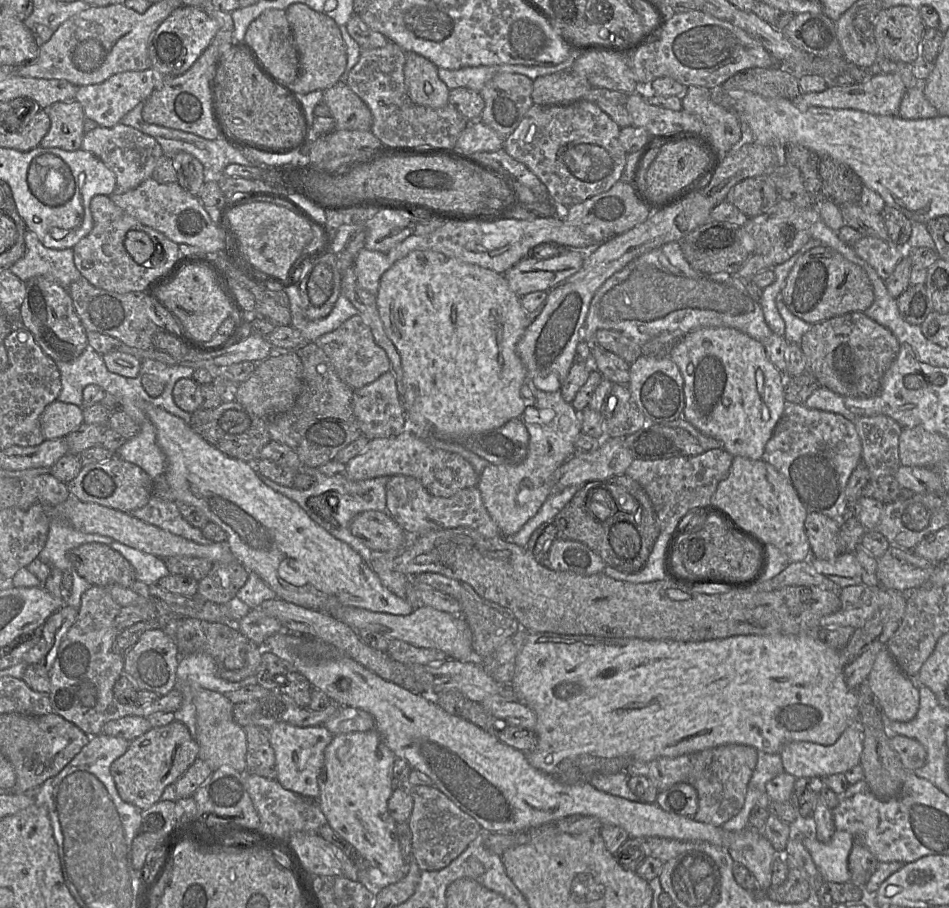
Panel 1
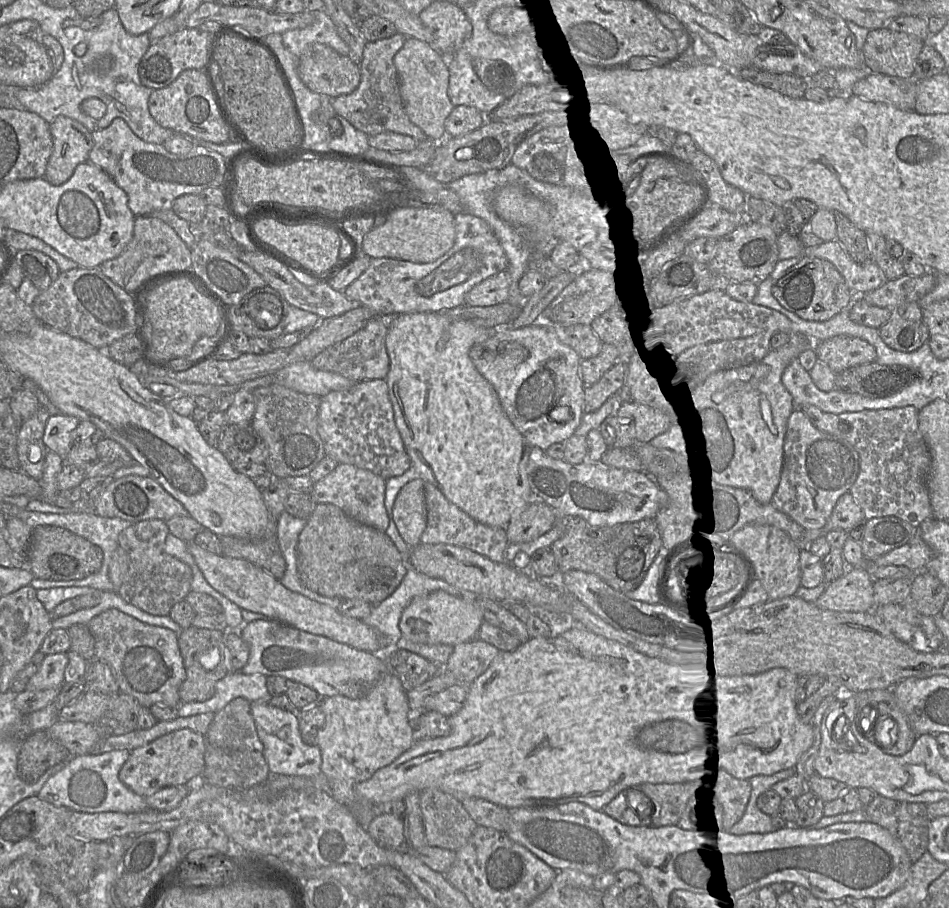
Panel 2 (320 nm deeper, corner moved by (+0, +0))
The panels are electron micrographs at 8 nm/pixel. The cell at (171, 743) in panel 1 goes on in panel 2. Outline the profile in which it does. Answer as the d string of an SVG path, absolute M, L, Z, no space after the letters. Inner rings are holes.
M190 729L176 730L132 750L118 777L126 787L142 797L148 797L165 787L191 785L197 783L204 770L205 750L206 735Z

